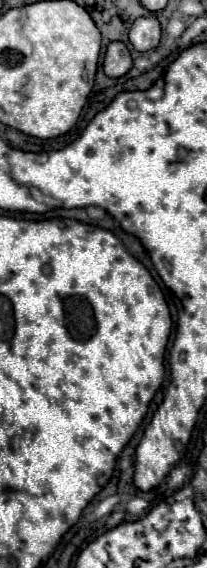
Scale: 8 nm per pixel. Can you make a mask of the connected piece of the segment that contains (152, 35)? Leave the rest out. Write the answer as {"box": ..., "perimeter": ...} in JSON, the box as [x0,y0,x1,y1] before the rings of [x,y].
{"box":[128,17,160,51],"perimeter":[[[140,17],[130,27],[128,39],[136,51],[152,51],[160,41],[160,23],[156,17]]]}

